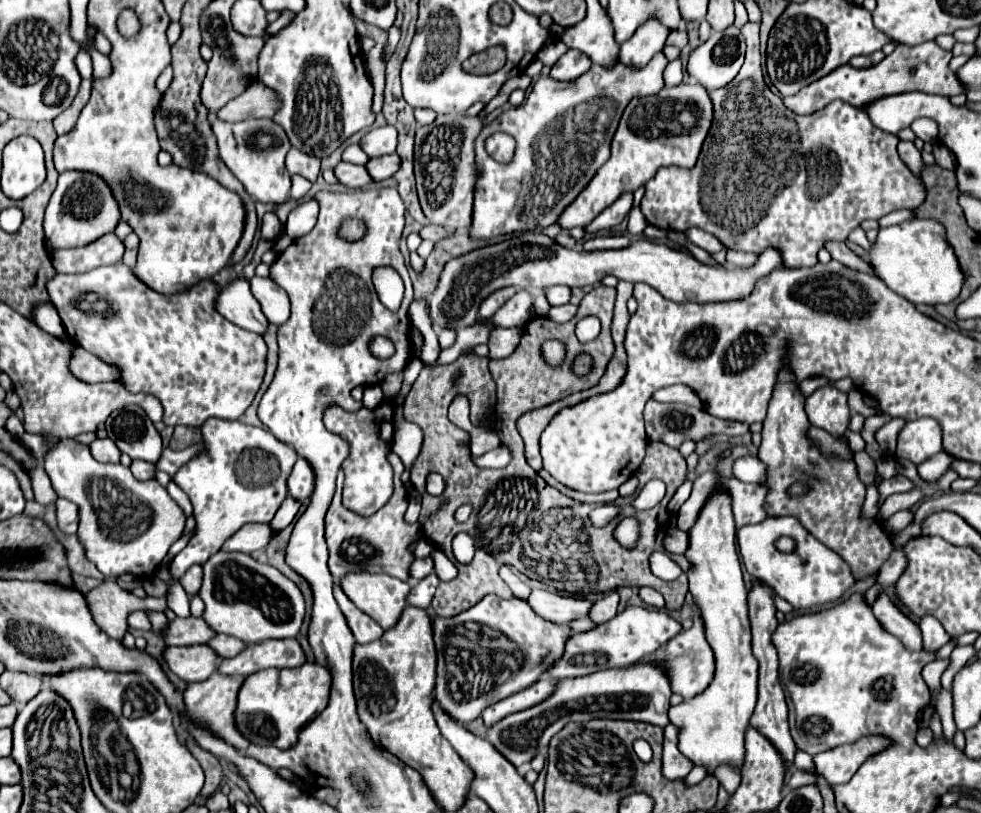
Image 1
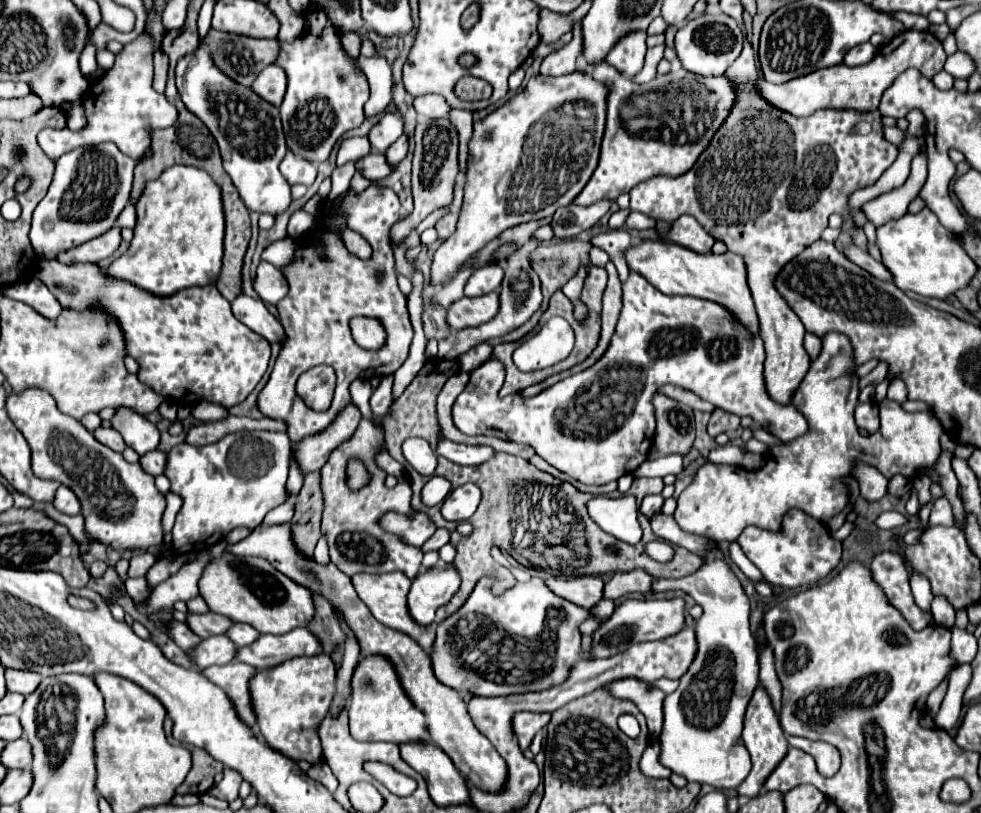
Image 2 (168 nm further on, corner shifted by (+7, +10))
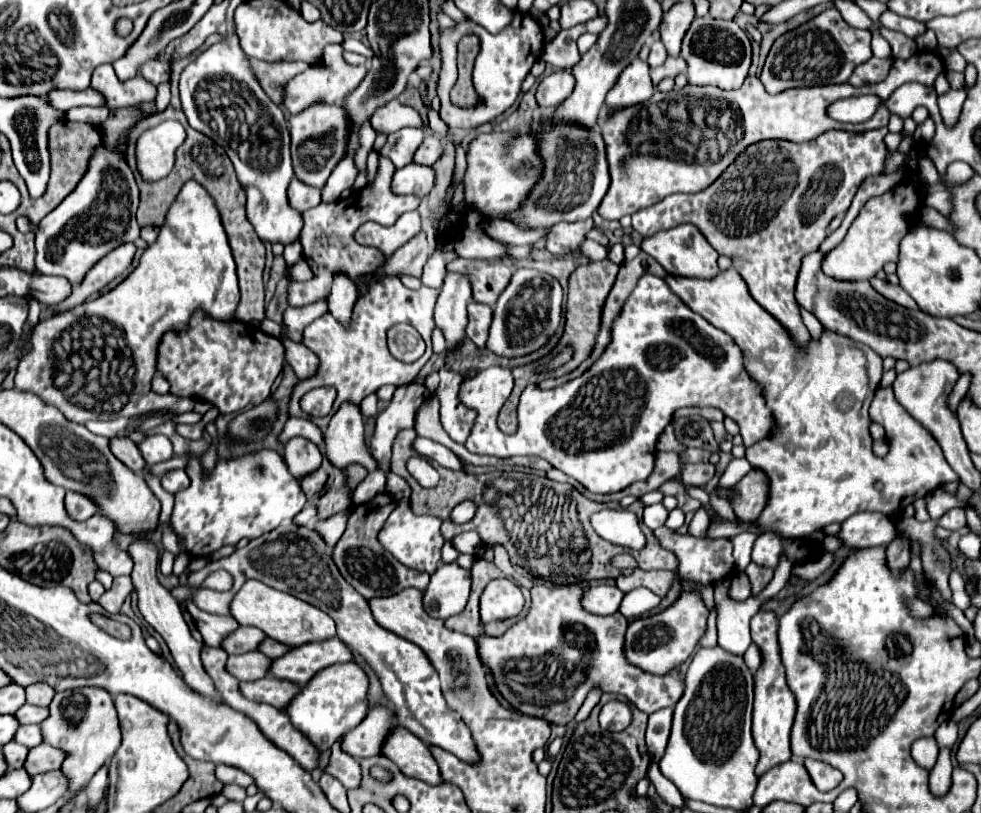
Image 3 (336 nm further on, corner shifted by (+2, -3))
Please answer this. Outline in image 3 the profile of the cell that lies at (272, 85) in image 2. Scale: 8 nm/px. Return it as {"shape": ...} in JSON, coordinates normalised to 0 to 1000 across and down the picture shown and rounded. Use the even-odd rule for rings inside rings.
{"shape":[[[347,54],[332,57],[330,62],[330,76],[316,81],[312,89],[304,91],[292,103],[292,116],[290,116],[290,128],[298,140],[306,140],[308,135],[320,130],[320,128],[345,128],[351,123],[371,96],[373,81],[359,81],[351,74],[351,59]]]}

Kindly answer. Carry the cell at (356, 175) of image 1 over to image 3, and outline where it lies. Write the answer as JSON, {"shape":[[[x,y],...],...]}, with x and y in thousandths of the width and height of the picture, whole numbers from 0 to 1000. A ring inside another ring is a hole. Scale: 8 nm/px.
{"shape":[[[420,202],[404,212],[404,219],[400,221],[400,234],[404,234],[404,239],[424,239],[426,244],[432,244],[438,239],[442,226],[444,212],[440,204]]]}

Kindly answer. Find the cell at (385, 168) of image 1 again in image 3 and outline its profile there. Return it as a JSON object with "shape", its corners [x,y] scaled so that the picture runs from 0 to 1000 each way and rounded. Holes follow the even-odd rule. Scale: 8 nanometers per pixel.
{"shape":[[[434,167],[428,185],[424,185],[424,194],[422,199],[426,202],[434,202],[434,204],[440,204],[444,197],[449,197],[453,189],[453,177],[442,170],[442,167]]]}

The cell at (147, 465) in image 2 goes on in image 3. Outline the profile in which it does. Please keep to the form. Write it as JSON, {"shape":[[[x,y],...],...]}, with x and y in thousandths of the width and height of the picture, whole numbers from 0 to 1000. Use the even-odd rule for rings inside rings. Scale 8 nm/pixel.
{"shape":[[[175,578],[175,583],[169,583],[165,588],[165,598],[173,608],[179,608],[179,605],[192,600],[192,595],[194,595],[194,588],[192,588],[192,583],[188,578]]]}

